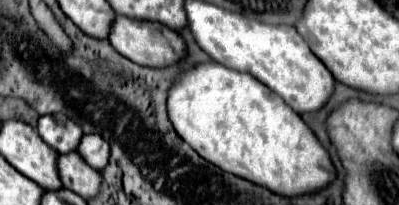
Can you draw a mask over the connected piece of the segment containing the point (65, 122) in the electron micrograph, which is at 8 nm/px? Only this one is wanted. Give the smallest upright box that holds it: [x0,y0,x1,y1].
[39,114,83,154]

